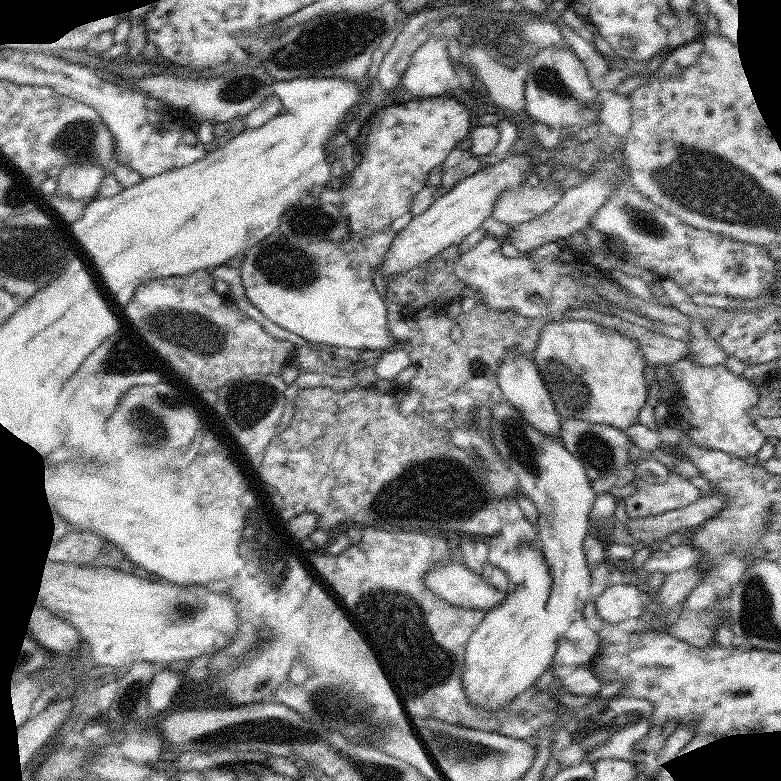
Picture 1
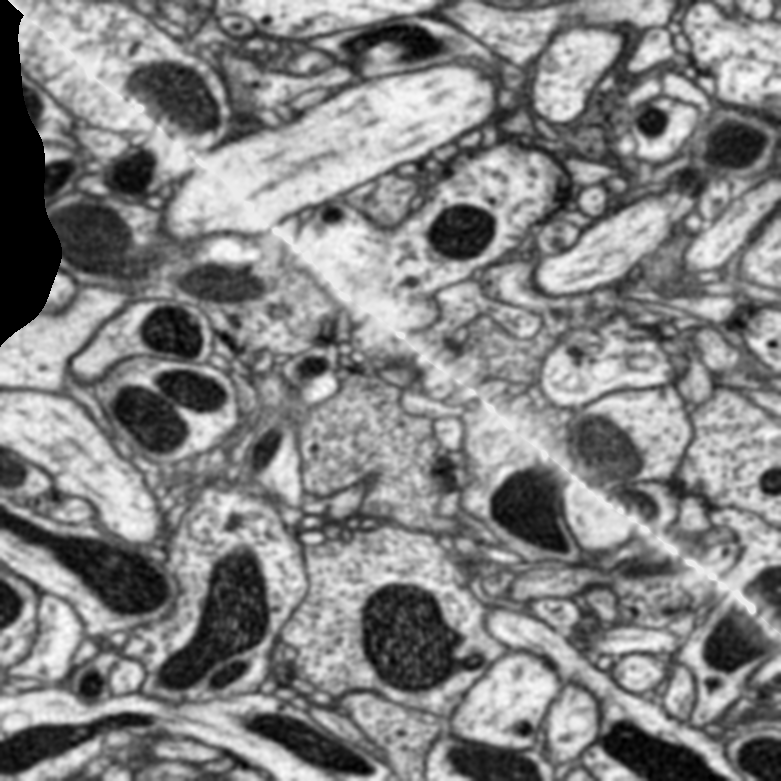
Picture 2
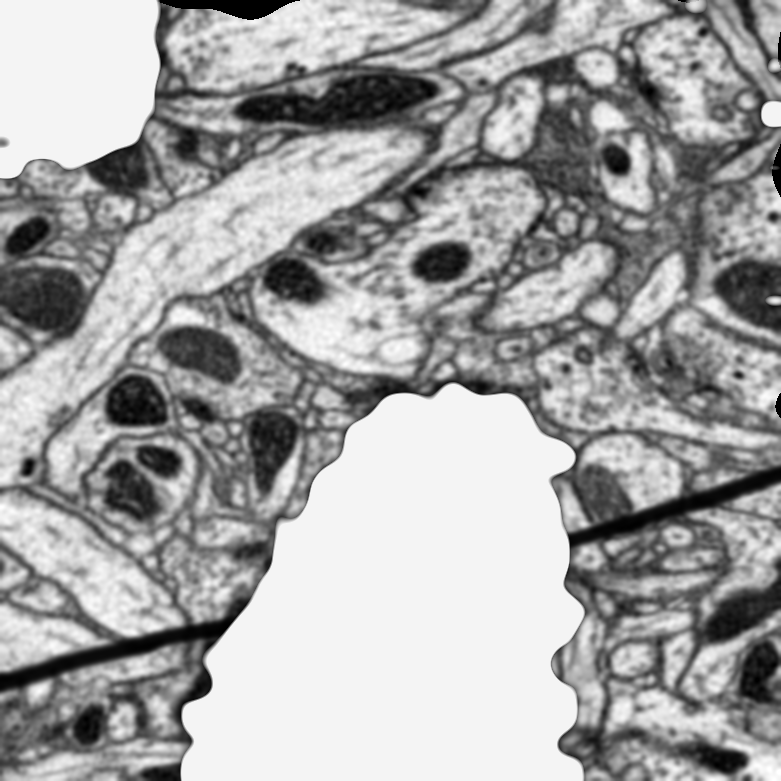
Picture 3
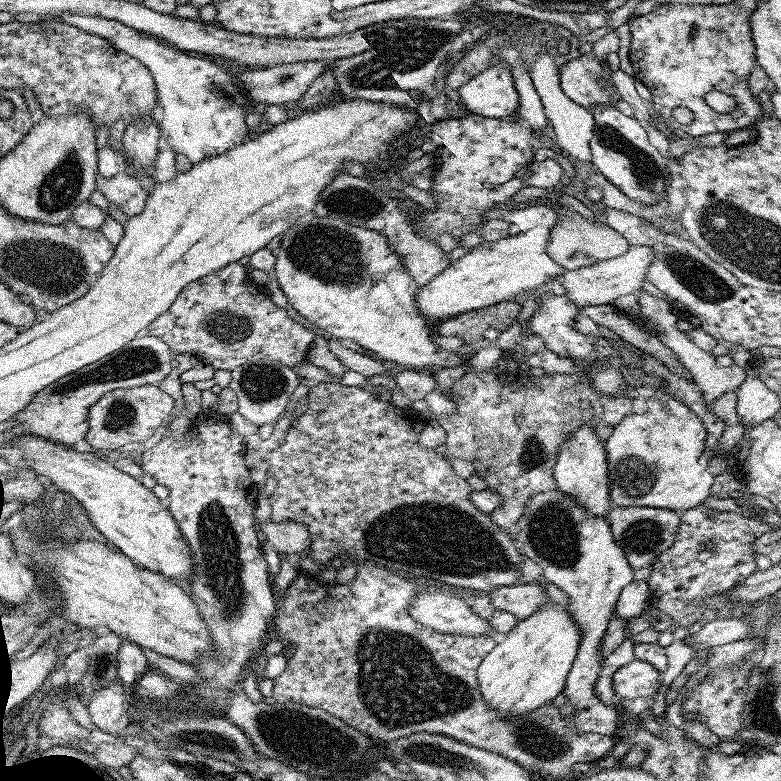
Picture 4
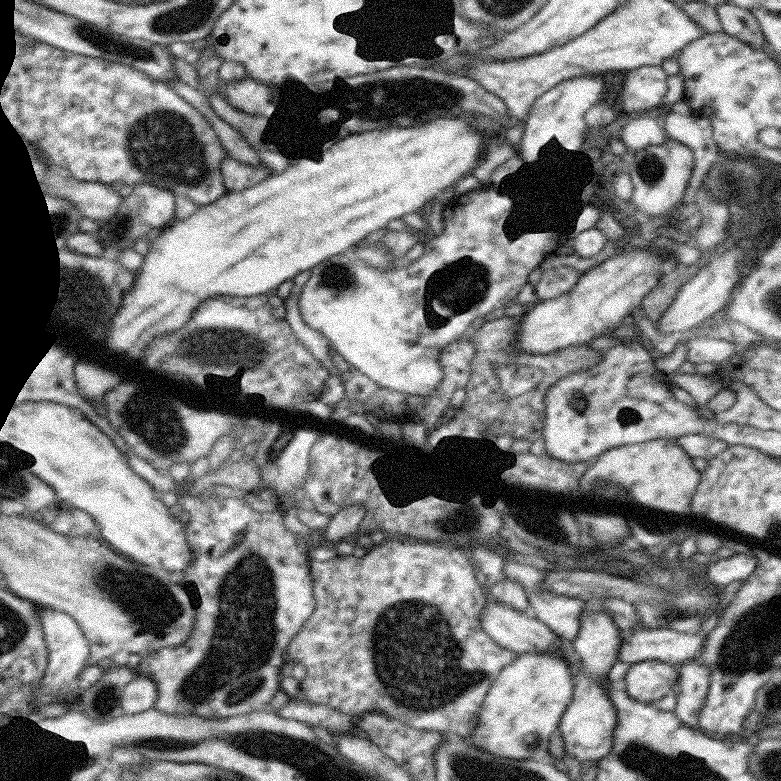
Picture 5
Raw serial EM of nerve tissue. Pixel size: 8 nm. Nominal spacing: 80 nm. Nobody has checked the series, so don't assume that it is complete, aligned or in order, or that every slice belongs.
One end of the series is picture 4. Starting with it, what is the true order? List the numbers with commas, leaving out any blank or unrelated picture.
4, 1, 3, 5, 2

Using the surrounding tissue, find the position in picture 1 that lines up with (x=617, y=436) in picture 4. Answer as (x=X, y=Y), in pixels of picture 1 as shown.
(x=544, y=345)

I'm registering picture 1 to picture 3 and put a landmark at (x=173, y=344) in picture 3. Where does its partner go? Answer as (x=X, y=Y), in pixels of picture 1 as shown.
(x=147, y=321)

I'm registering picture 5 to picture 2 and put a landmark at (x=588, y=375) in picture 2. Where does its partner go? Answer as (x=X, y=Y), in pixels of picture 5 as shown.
(x=590, y=429)

